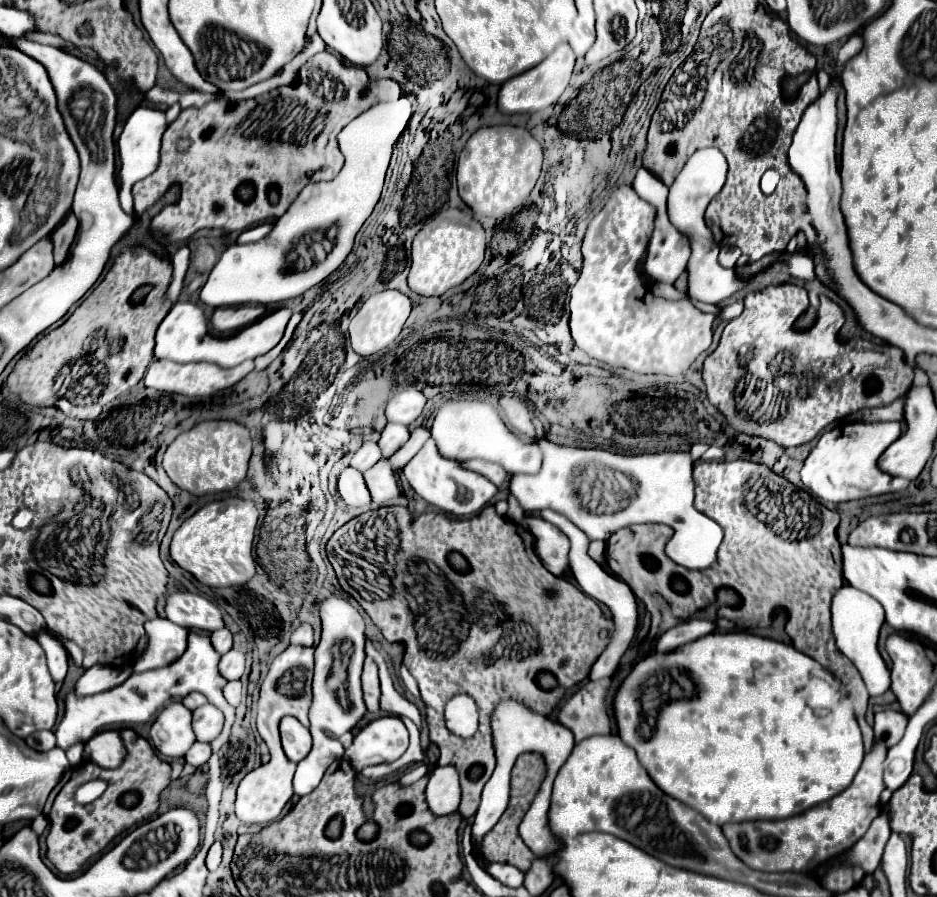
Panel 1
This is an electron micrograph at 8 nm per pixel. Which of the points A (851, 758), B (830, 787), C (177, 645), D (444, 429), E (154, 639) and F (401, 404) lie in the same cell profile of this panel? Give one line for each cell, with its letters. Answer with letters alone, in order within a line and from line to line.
A B
C E
D
F

